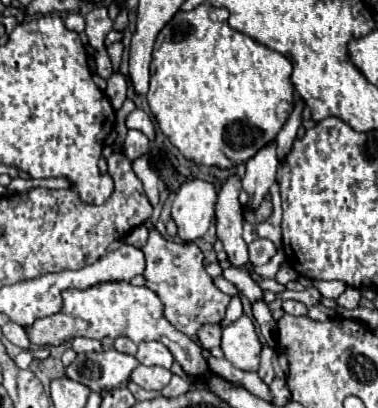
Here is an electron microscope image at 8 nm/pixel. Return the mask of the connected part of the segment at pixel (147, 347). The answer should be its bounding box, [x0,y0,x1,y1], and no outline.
[135,340,173,368]

